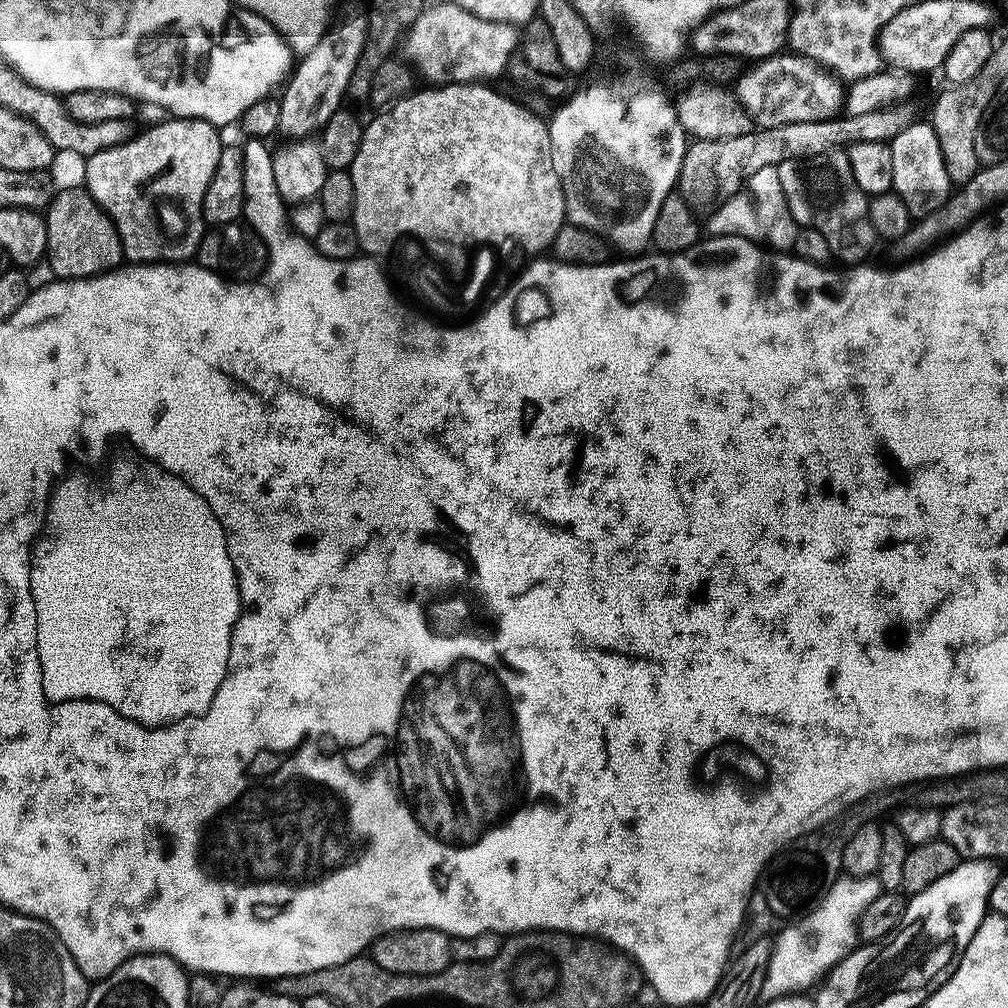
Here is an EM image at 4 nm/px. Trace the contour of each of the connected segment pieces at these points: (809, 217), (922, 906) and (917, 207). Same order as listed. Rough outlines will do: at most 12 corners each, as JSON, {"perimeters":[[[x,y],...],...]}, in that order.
{"perimeters":[[[843,147],[775,167],[797,225],[855,266],[878,237]],[[964,860],[903,909],[924,912],[924,928],[904,928],[908,956],[924,952],[920,932],[956,932],[960,950],[989,911],[998,875]],[[931,123],[890,141],[892,191],[913,218],[942,207],[954,185]]]}

